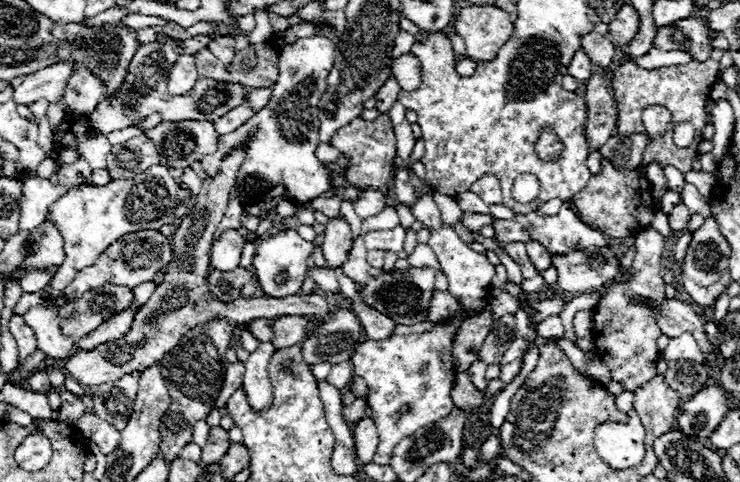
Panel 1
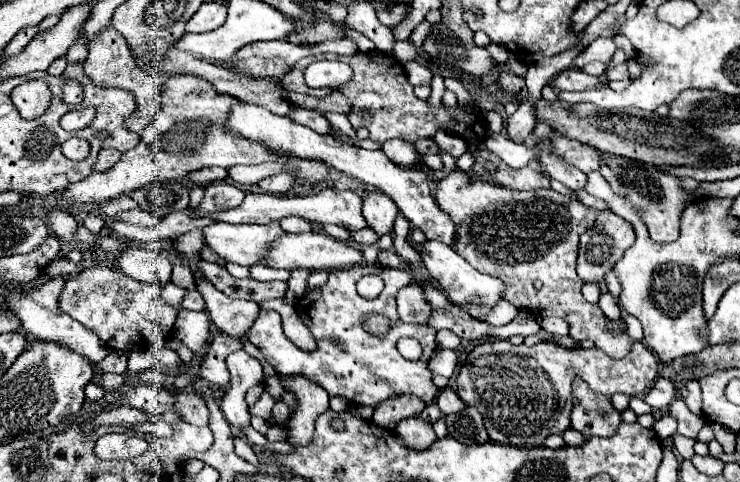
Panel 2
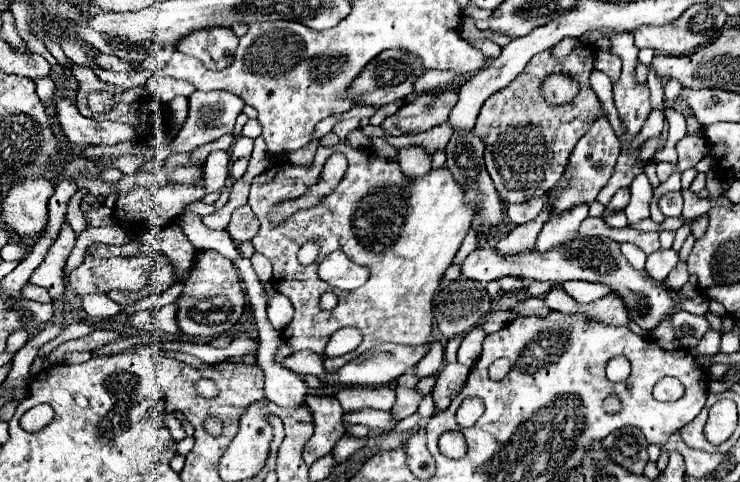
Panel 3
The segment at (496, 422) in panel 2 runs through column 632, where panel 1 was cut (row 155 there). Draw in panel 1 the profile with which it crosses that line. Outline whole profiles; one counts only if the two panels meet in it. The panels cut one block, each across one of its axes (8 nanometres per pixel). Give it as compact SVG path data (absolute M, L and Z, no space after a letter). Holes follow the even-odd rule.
M380 114L376 120L354 120L348 128L340 128L336 138L330 142L338 148L346 158L350 158L350 166L346 172L346 180L356 188L386 188L394 176L394 156L396 156L396 136L388 114Z

